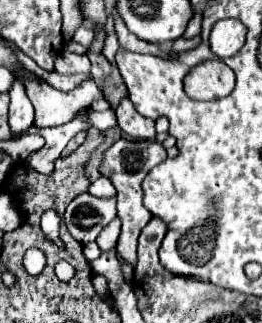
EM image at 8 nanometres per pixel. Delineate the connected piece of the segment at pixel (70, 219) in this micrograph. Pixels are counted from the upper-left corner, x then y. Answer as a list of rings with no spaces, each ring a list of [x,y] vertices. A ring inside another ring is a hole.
[[[89,192],[75,196],[65,210],[65,226],[75,240],[87,244],[97,238],[101,228],[105,228],[117,216],[115,198],[97,198]]]

